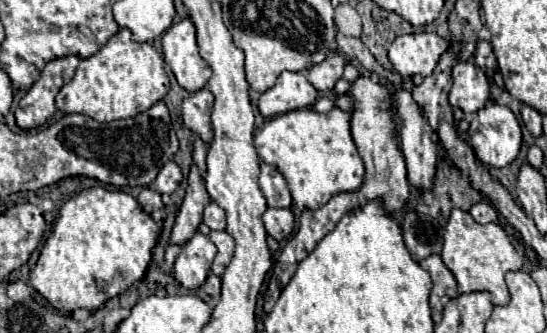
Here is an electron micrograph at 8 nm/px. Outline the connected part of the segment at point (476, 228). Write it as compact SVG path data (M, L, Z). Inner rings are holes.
M452 209L450 221L444 231L444 249L442 261L452 271L458 291L472 293L472 291L488 291L492 295L494 305L508 305L510 295L504 283L504 275L508 271L518 271L522 267L522 257L512 247L505 229L498 223L480 225L472 219L468 211Z

